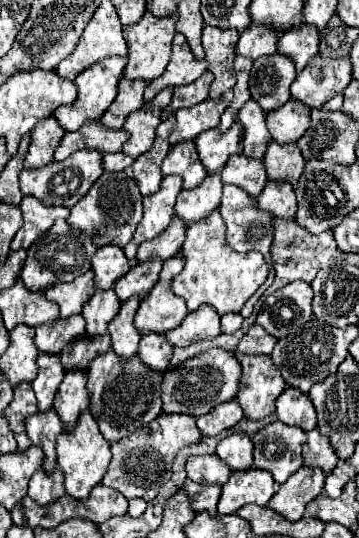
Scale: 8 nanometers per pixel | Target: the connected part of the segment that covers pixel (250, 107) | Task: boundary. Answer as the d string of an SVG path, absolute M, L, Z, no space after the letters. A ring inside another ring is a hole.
M248 100L236 116L238 118L236 122L240 122L244 126L244 156L248 156L248 158L262 160L262 156L266 152L270 132L266 128L264 116L266 114L254 100Z

